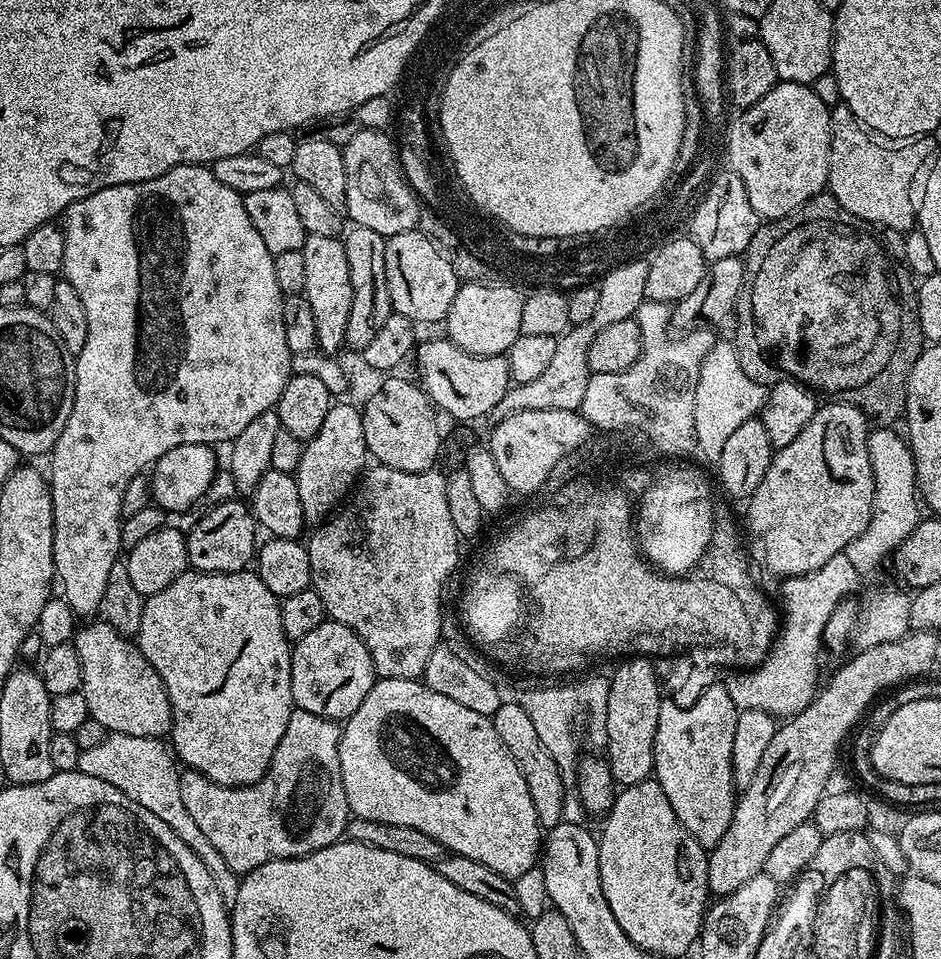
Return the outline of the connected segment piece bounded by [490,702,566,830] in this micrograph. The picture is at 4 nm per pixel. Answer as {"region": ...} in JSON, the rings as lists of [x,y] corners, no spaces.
{"region":[[[501,702],[490,719],[494,730],[498,730],[498,738],[504,743],[514,762],[518,762],[518,770],[522,770],[522,778],[526,778],[526,786],[530,790],[530,802],[534,802],[534,814],[538,814],[541,829],[549,830],[558,826],[563,821],[566,777],[551,758],[549,751],[542,746],[542,741],[538,738],[529,715],[518,702],[512,704]]]}

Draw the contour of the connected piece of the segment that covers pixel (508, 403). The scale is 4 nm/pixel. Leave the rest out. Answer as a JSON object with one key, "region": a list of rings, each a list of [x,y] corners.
{"region":[[[632,260],[628,264],[618,265],[605,276],[601,276],[598,281],[599,303],[591,319],[571,325],[568,331],[559,337],[554,350],[554,359],[550,361],[550,366],[546,366],[545,372],[538,374],[538,378],[509,387],[502,402],[498,402],[494,413],[495,419],[504,420],[511,412],[522,410],[577,411],[586,394],[586,382],[590,382],[594,374],[590,370],[590,342],[594,342],[598,330],[606,330],[606,326],[611,326],[613,322],[631,320],[635,317],[638,306],[646,299],[644,295],[646,274],[644,264],[640,260]]]}

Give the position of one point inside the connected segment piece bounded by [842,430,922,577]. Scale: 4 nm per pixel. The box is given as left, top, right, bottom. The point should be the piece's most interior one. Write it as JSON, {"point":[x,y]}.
{"point":[896,512]}

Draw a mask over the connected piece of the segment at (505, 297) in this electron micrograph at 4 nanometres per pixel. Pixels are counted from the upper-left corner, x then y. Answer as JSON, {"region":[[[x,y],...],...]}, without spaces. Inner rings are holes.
{"region":[[[461,283],[460,289],[454,294],[454,302],[450,302],[446,321],[447,339],[456,343],[459,348],[475,356],[502,356],[519,338],[522,326],[522,302],[524,297],[519,292],[508,292],[508,288],[489,288],[480,283]]]}

